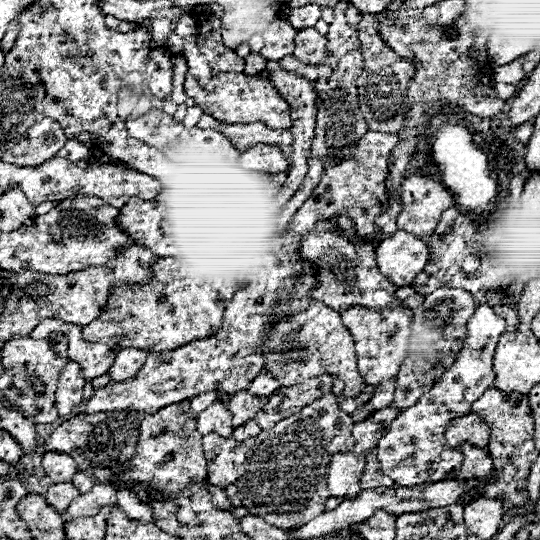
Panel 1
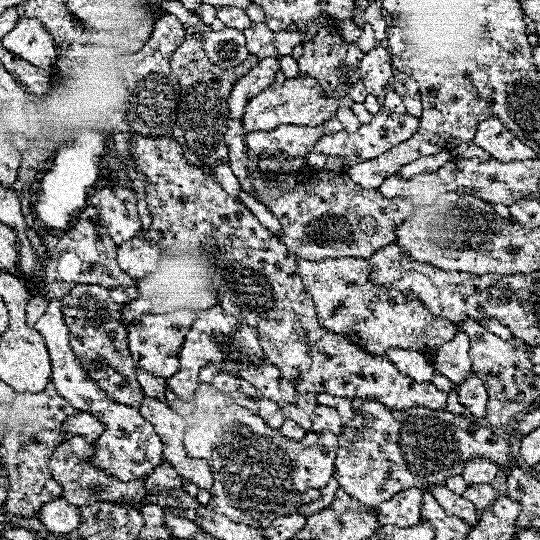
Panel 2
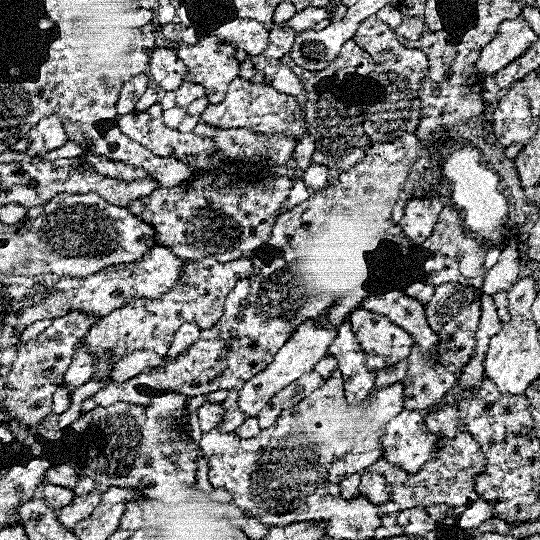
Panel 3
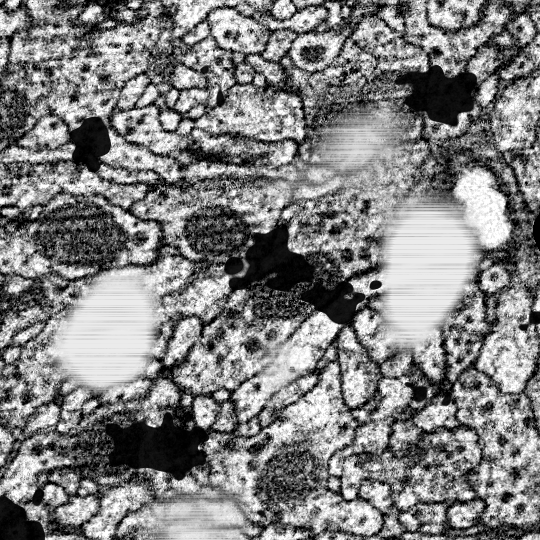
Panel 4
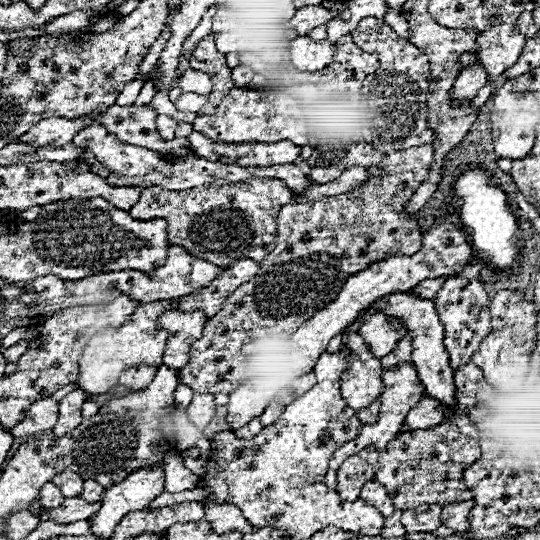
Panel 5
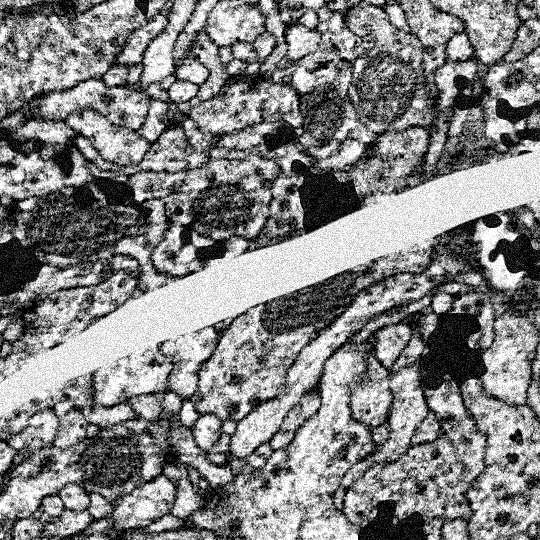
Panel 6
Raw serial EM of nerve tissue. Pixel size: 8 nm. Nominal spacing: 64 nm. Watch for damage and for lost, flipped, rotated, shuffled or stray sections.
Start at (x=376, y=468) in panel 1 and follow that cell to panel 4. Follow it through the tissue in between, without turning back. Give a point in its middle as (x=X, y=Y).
(x=378, y=494)

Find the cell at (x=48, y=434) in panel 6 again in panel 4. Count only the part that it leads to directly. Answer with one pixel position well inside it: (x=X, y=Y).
(x=48, y=416)

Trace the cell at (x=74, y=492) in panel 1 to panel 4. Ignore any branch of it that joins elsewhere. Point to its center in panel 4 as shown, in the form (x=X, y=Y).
(x=54, y=496)

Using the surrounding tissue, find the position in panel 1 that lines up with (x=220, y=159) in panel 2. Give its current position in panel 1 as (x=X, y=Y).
(x=319, y=159)

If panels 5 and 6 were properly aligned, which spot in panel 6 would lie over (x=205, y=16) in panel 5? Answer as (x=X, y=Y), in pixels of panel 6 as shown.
(x=202, y=7)

